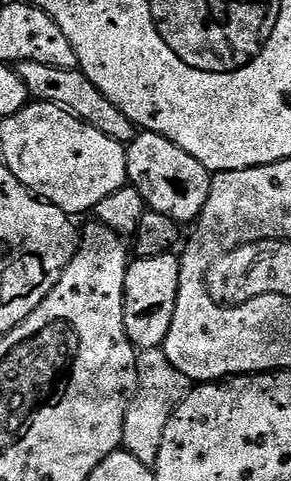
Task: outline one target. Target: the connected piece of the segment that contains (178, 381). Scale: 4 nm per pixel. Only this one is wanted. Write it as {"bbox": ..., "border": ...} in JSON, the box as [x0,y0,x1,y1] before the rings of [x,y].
{"bbox":[122,347,189,465],"border":[[[158,347],[139,351],[135,368],[139,381],[135,384],[135,393],[130,407],[127,408],[122,450],[137,457],[137,461],[154,465],[161,453],[161,437],[165,437],[165,425],[169,425],[173,413],[186,397],[189,380],[177,369],[173,369],[169,357],[165,357],[165,353]]]}

